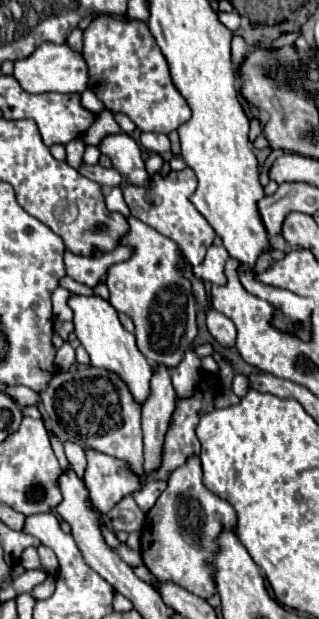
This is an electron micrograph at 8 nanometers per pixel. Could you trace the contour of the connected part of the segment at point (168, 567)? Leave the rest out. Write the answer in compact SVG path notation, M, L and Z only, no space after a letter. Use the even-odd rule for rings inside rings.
M193 456L171 474L167 488L147 512L145 526L141 530L141 556L145 566L159 580L175 582L201 598L211 598L217 594L213 566L213 558L219 552L217 538L225 530L235 532L235 528L237 514L233 506L203 486L201 462Z

